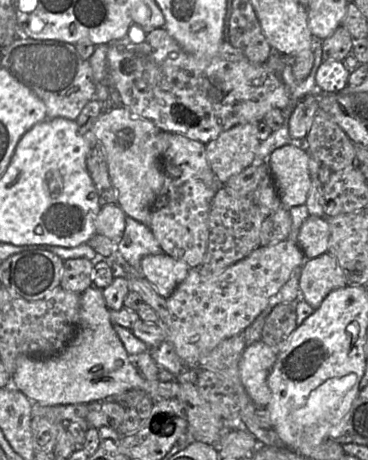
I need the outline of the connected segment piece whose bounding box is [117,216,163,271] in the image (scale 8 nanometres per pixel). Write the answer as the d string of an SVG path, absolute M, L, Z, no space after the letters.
M126 216L125 230L117 244L118 257L140 271L141 259L144 256L160 253L163 253L163 250L149 227Z

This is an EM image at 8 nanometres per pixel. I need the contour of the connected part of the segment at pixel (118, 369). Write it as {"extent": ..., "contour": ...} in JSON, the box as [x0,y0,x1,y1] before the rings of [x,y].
{"extent":[12,286,180,405],"contour":[[[93,286],[86,289],[81,294],[79,327],[72,341],[61,352],[51,357],[19,356],[16,360],[15,372],[12,375],[13,386],[23,392],[32,402],[41,405],[89,404],[132,389],[143,390],[154,399],[177,397],[180,390],[180,383],[177,381],[178,376],[175,379],[161,382],[147,380],[139,374],[133,365],[133,357],[127,353],[113,329],[109,311],[102,290]]]}

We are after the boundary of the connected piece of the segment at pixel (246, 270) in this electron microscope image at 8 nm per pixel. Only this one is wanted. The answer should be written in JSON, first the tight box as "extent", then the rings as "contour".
{"extent":[166,239,305,368],"contour":[[[286,239],[256,248],[247,257],[228,266],[218,274],[201,270],[199,267],[190,268],[186,278],[166,299],[170,314],[166,341],[172,343],[175,352],[188,368],[196,368],[199,360],[219,343],[243,332],[250,326],[266,308],[270,298],[280,290],[294,272],[298,272],[304,260],[305,256],[298,243]]]}

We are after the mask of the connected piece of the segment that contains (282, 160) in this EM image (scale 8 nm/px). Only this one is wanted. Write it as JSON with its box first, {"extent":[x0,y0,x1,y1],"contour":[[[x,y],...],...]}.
{"extent":[268,143,311,208],"contour":[[[300,143],[274,150],[268,158],[268,168],[280,201],[286,208],[303,205],[311,186],[310,155]]]}

